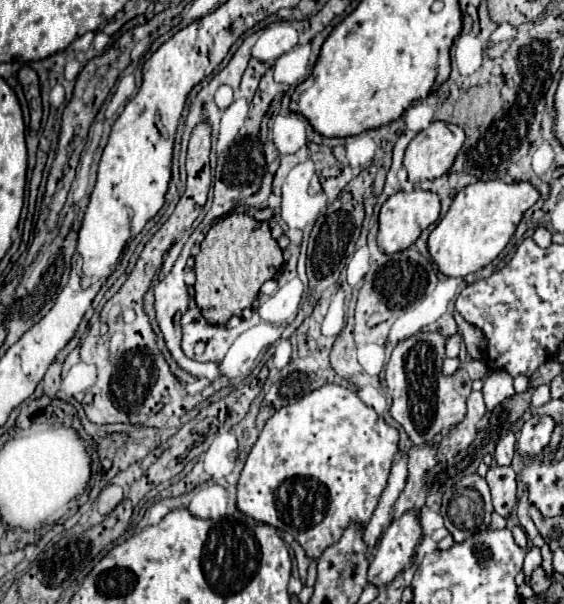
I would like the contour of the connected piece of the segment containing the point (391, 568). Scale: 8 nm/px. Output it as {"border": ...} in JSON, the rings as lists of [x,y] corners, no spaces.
{"border":[[[406,512],[402,518],[392,520],[376,546],[374,558],[370,560],[368,582],[376,588],[390,584],[408,566],[420,540],[422,528],[414,512]]]}

